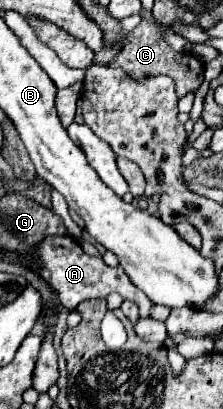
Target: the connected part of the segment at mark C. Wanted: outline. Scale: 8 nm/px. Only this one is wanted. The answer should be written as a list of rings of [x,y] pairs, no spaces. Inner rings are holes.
[[[141,20],[141,24],[129,34],[123,52],[111,64],[125,68],[125,72],[129,72],[129,76],[133,76],[133,78],[147,78],[147,76],[157,76],[157,74],[171,76],[175,82],[177,94],[181,98],[185,92],[199,88],[199,84],[203,80],[203,62],[197,60],[191,52],[183,52],[183,54],[173,52],[161,38],[161,26],[163,24],[159,24],[159,22],[149,24],[149,22]]]

